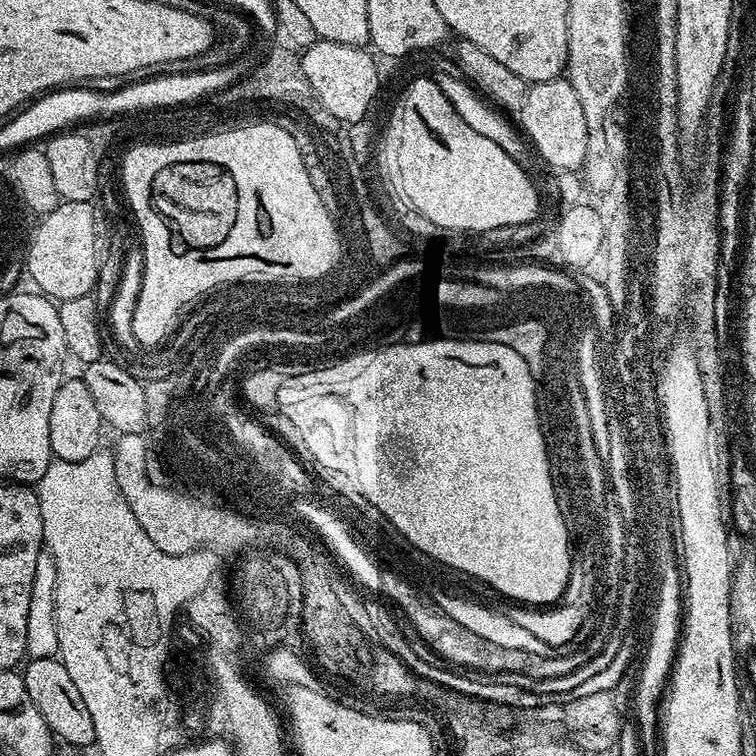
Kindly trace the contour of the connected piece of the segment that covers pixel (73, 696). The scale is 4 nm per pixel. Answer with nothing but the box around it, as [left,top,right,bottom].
[22,656,97,749]

